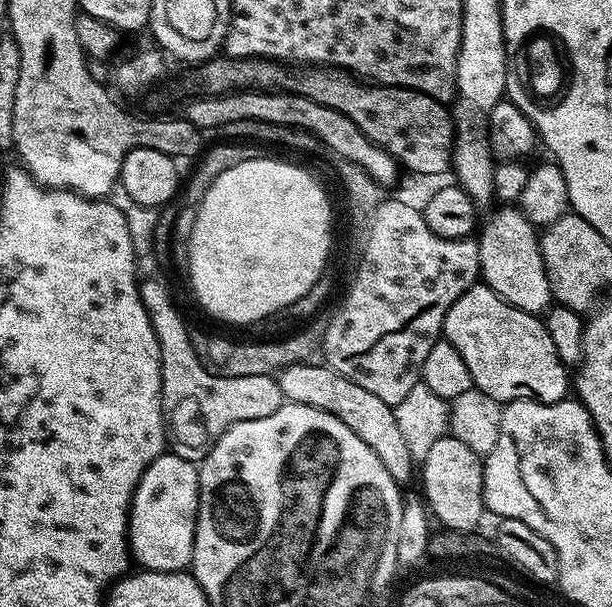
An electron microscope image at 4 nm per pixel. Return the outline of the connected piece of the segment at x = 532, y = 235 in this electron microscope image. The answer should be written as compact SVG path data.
M499 205L484 223L482 220L477 231L482 282L495 290L509 305L528 311L533 316L546 312L553 303L549 277L545 277L545 261L541 257L539 236L537 228L515 205Z

